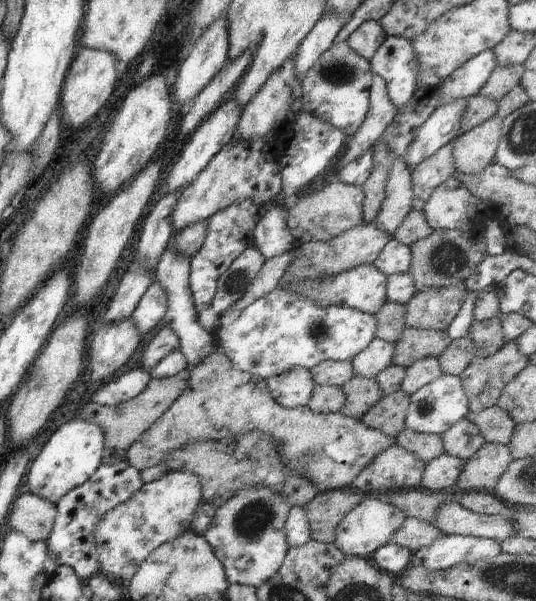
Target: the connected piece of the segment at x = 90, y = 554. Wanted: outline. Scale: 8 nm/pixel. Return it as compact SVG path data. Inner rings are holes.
M125 460L115 465L102 465L79 487L72 488L59 503L57 503L57 515L53 529L46 539L47 553L53 557L58 566L70 567L75 575L81 579L87 579L99 572L99 555L95 547L95 527L99 519L121 505L123 501L131 499L137 491L140 491L143 481L141 472L129 465Z

